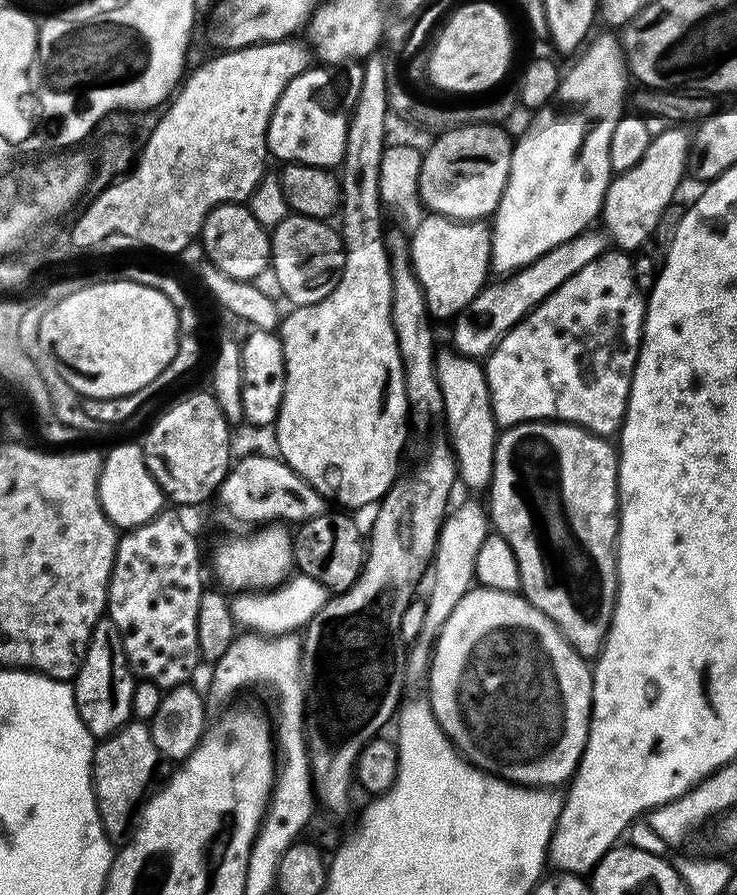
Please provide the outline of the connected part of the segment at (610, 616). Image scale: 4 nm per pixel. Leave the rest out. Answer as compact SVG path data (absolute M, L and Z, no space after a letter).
M545 420L524 421L521 424L516 424L512 428L505 429L495 441L492 449L492 463L486 473L488 479L488 492L486 491L486 499L488 502L488 522L491 531L497 532L502 538L502 542L506 542L506 550L510 550L510 558L514 558L514 570L518 570L518 582L520 583L518 592L523 596L524 600L530 606L534 606L534 610L538 610L538 614L542 614L542 618L549 620L556 627L558 634L562 634L562 638L566 638L566 642L571 646L572 652L580 661L584 663L584 667L592 670L599 665L600 660L604 657L604 649L608 635L611 633L611 627L615 621L615 610L618 602L618 593L620 591L620 570L618 567L618 537L620 535L620 466L618 456L615 451L612 452L607 443L595 440L593 436L589 436L586 432L579 432L577 428L565 427L562 423L550 423Z

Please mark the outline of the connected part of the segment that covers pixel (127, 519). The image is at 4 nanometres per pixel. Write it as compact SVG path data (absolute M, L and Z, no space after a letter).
M124 440L105 456L101 455L96 470L96 501L113 529L133 528L161 511L162 501L158 486L150 478L144 465L144 450L139 443Z

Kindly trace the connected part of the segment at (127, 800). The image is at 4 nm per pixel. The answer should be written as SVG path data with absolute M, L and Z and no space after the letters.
M129 718L123 720L118 727L103 733L92 745L92 793L96 799L96 809L100 815L102 826L110 837L113 845L119 846L132 835L132 828L136 824L136 813L141 804L160 783L165 775L165 765L162 763L160 747L152 733L152 725L147 720Z

